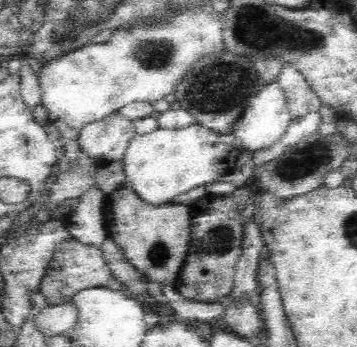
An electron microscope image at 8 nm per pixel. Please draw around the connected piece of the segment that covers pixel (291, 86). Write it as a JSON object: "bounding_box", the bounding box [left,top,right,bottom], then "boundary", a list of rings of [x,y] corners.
{"bounding_box":[276,63,321,118],"boundary":[[[285,63],[279,73],[276,84],[282,89],[286,102],[288,102],[288,112],[292,118],[302,117],[307,113],[318,112],[321,99],[307,85],[298,68],[290,63]]]}

